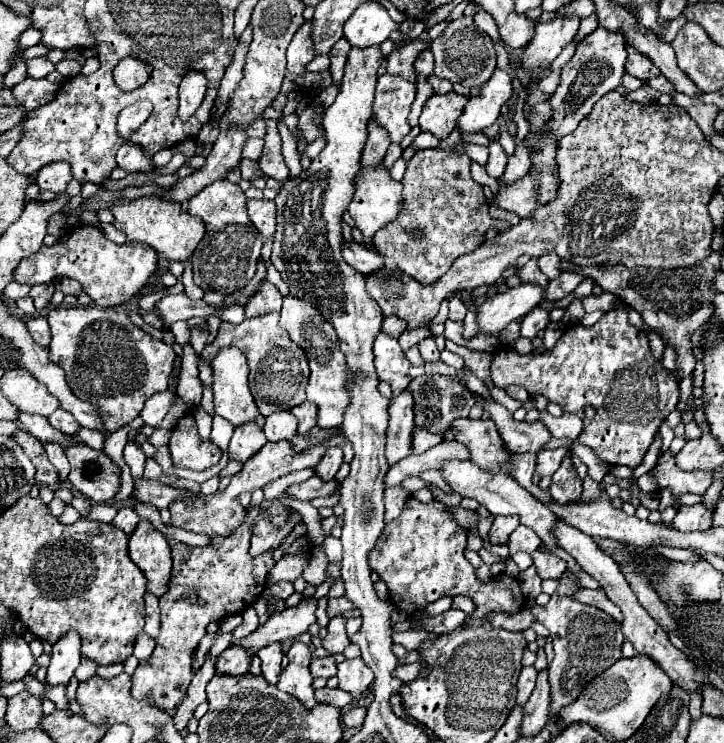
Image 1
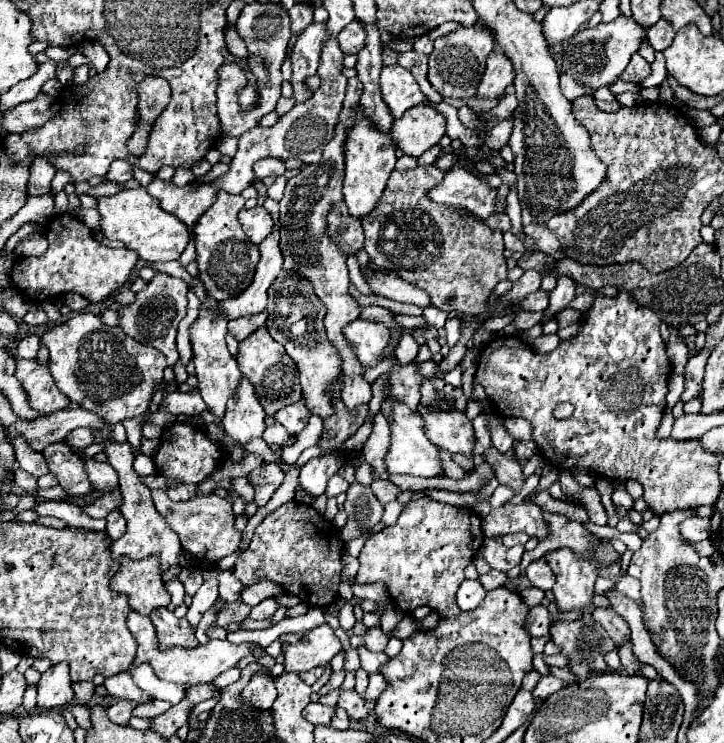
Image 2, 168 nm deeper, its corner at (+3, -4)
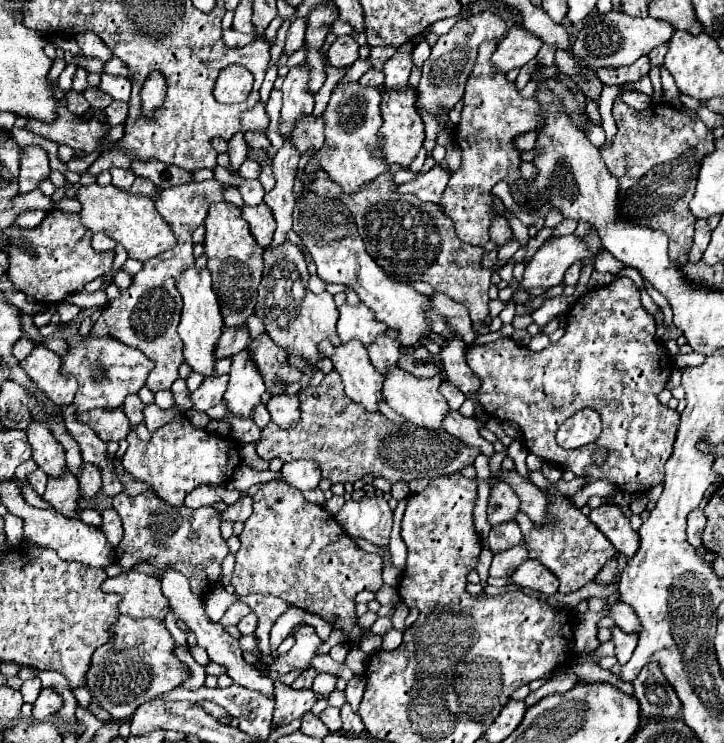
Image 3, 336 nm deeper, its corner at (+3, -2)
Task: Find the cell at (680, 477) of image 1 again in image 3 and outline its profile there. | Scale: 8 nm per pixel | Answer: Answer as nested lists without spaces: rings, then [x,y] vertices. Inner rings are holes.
[[[621,277],[605,287],[591,289],[571,307],[567,315],[565,335],[539,353],[533,353],[529,347],[517,345],[517,341],[509,337],[467,349],[467,363],[473,371],[477,371],[477,377],[481,379],[479,403],[495,419],[515,421],[523,433],[523,439],[527,437],[527,449],[543,461],[557,463],[561,469],[573,471],[575,477],[587,477],[587,483],[605,479],[627,495],[645,493],[647,489],[663,481],[663,465],[673,451],[675,433],[679,427],[679,413],[667,409],[657,401],[657,393],[665,387],[667,377],[671,375],[671,359],[655,341],[655,327],[655,319],[643,309],[639,289],[631,279]],[[583,407],[591,407],[601,415],[603,431],[599,439],[593,441],[593,445],[581,449],[559,447],[555,441],[559,423],[563,423]],[[599,445],[605,445],[609,449],[609,457],[603,467],[591,465],[591,455]]]

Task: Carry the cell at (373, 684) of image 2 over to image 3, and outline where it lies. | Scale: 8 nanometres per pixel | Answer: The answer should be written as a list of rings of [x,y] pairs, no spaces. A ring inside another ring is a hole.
[[[355,675],[353,679],[347,681],[345,695],[347,695],[347,701],[349,701],[353,711],[357,711],[361,699],[363,699],[363,691],[365,691],[365,679],[357,679],[357,675]]]

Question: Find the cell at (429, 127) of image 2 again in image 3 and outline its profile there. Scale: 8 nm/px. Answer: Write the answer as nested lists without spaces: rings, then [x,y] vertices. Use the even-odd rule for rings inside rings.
[[[409,85],[405,91],[389,91],[385,87],[383,91],[383,101],[381,101],[381,115],[383,115],[383,125],[381,125],[381,153],[385,157],[387,165],[399,165],[399,167],[409,167],[417,151],[421,149],[425,141],[425,125],[417,113],[415,107],[415,91]]]

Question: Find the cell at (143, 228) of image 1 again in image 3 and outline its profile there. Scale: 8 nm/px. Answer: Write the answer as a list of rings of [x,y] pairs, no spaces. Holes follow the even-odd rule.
[[[97,183],[89,187],[77,189],[77,201],[81,203],[81,223],[91,233],[105,233],[117,243],[121,243],[131,259],[147,261],[151,257],[157,257],[161,251],[171,249],[177,239],[171,231],[171,227],[163,221],[159,211],[153,207],[153,201],[143,195],[131,195],[127,191],[121,191],[113,185],[101,187]]]

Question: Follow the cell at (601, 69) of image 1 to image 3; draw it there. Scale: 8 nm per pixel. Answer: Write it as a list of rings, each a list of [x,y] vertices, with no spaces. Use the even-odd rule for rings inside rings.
[[[593,9],[585,21],[583,29],[579,31],[579,37],[573,45],[573,53],[583,57],[589,65],[593,67],[623,67],[629,63],[635,63],[641,55],[649,55],[657,45],[667,43],[673,35],[673,25],[653,19],[653,17],[629,17],[625,13],[609,11],[609,13],[599,13]]]

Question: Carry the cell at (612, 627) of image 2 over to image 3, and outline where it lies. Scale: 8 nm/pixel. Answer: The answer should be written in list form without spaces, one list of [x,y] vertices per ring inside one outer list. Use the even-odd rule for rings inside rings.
[[[613,627],[611,633],[613,633],[613,643],[615,643],[617,663],[625,665],[631,659],[635,647],[637,647],[637,635],[627,635],[619,627]]]

